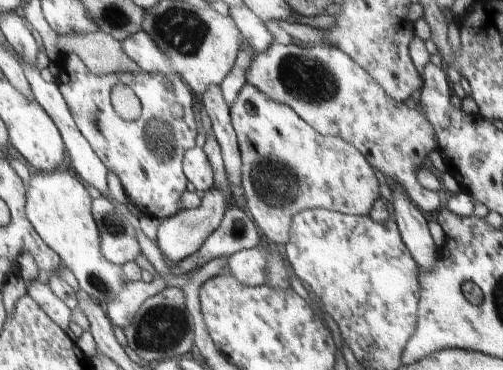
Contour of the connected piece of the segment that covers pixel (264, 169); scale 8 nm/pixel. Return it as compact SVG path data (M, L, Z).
M246 83L231 104L235 127L243 159L243 189L247 210L257 223L262 235L273 245L288 243L294 216L314 208L368 216L374 202L381 197L380 181L365 155L355 145L340 136L322 135L290 105L272 101L255 87Z

